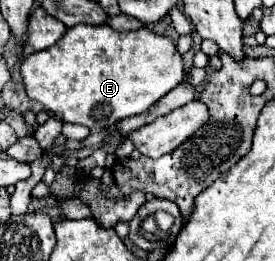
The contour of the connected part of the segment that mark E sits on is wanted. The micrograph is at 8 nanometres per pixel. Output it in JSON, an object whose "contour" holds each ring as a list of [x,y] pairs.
{"contour":[[[77,24],[69,28],[55,46],[27,56],[21,64],[21,76],[29,98],[43,104],[43,108],[59,120],[83,124],[87,128],[109,128],[127,116],[143,114],[145,110],[149,110],[159,98],[181,84],[181,80],[185,78],[185,68],[175,42],[167,36],[155,34],[149,28],[117,32],[107,24]]]}

